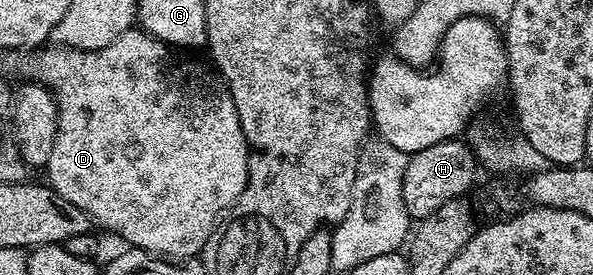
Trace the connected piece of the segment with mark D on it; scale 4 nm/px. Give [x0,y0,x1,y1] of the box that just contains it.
[17,27,249,259]

